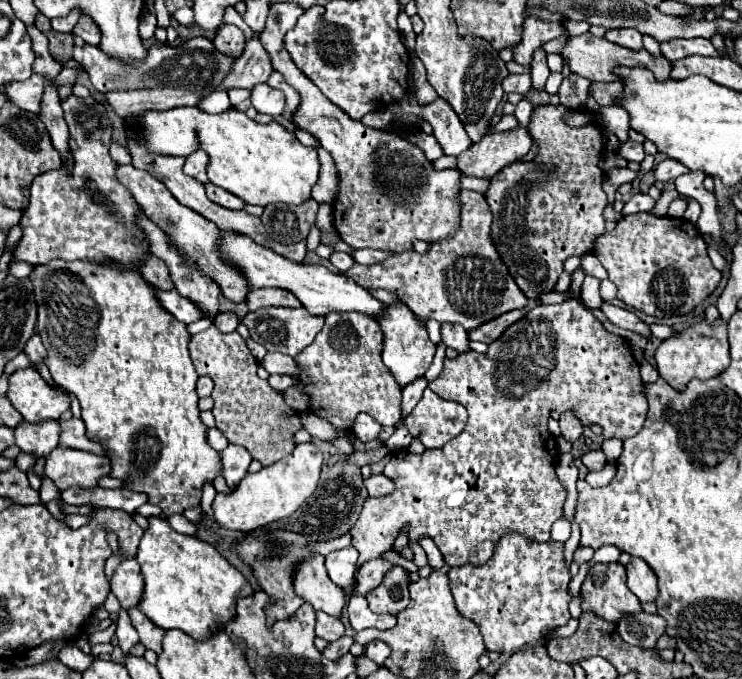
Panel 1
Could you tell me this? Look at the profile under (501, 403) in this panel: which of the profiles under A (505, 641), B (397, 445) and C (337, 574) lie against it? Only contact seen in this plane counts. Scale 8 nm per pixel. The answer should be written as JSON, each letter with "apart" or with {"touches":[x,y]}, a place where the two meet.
{"A":{"touches":[496,546]},"B":{"touches":[400,452]},"C":{"touches":[358,554]}}

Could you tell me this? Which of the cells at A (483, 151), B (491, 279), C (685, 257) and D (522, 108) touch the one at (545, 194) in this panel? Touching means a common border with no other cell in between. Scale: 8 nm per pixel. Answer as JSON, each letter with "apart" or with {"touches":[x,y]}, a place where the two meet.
{"A":{"touches":[502,168]},"B":{"touches":[498,252]},"C":{"touches":[594,241]},"D":{"touches":[530,116]}}

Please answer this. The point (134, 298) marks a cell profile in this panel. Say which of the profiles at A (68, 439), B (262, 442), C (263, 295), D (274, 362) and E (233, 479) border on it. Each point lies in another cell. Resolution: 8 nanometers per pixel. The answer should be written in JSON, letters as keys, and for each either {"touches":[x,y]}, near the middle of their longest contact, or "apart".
{"A":{"touches":[94,439]},"B":{"touches":[190,357]},"C":"apart","D":"apart","E":{"touches":[220,461]}}

